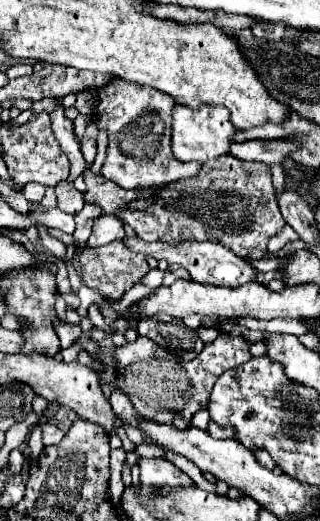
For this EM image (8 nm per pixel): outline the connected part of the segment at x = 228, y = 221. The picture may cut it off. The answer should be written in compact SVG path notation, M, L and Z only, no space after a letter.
M79 114L73 124L87 164L83 172L85 184L89 188L85 200L99 204L107 214L119 212L119 218L127 222L145 242L153 242L157 238L169 244L175 244L179 240L209 240L223 244L235 254L241 254L241 258L251 256L255 260L261 260L267 250L267 240L285 226L275 200L269 166L263 162L241 162L231 154L223 154L213 162L205 162L199 176L195 178L157 188L153 206L147 206L145 210L129 210L125 208L125 204L137 198L137 194L133 194L133 190L123 190L121 186L90 170L97 154L98 128L94 118Z

